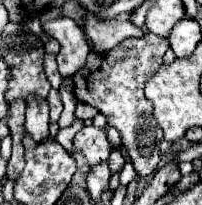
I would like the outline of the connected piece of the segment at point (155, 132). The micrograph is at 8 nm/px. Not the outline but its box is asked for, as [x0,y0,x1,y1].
[73,33,169,179]

